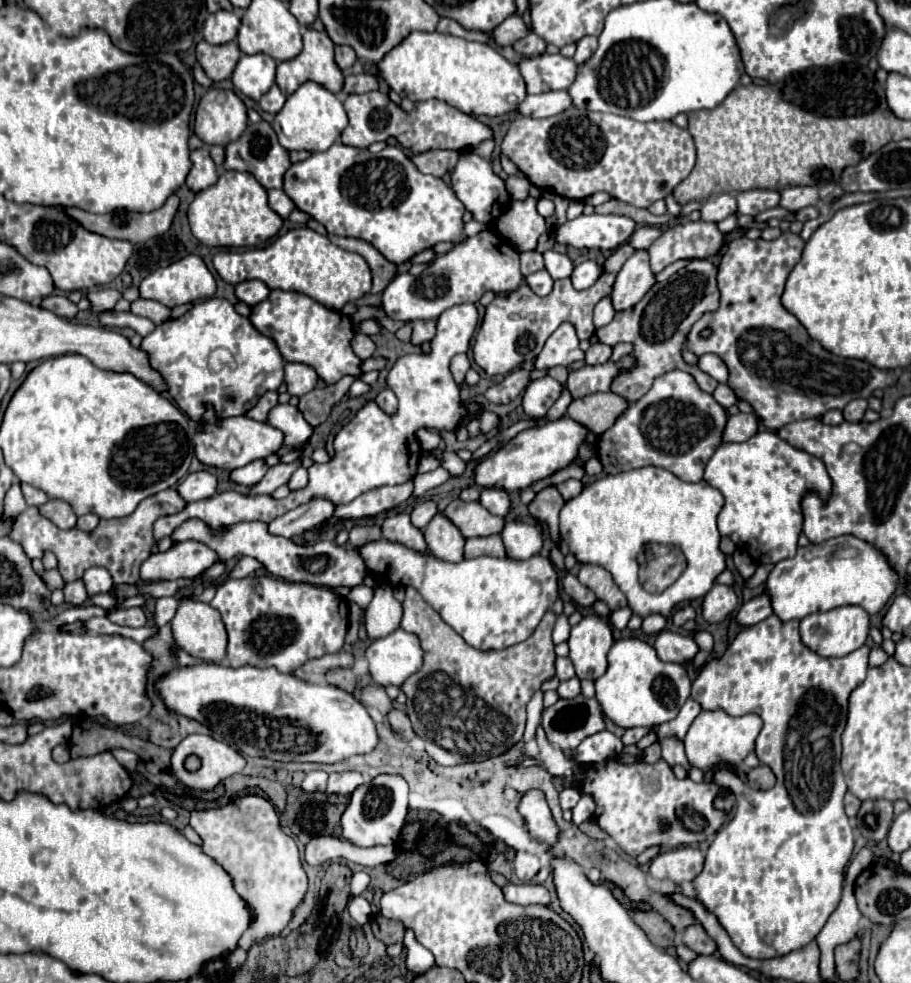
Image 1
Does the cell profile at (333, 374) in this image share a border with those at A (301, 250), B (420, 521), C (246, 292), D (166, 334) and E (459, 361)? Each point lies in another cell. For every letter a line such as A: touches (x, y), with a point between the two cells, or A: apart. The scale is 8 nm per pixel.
A: touches (306, 295)
B: apart
C: touches (262, 300)
D: touches (267, 337)
E: apart

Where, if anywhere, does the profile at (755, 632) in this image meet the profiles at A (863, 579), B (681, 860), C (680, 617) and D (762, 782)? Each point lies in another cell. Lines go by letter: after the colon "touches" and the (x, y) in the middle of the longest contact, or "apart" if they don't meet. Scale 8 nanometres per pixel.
A: touches (787, 619)
B: touches (702, 866)
C: apart
D: touches (764, 789)

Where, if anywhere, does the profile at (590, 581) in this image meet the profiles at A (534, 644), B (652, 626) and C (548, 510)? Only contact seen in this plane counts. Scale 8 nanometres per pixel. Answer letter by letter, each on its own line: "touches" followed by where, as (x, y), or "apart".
A: apart
B: apart
C: apart

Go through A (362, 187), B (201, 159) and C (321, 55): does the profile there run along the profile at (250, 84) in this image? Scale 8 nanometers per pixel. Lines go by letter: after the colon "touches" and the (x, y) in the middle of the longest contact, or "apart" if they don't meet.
A: apart
B: apart
C: touches (275, 72)

